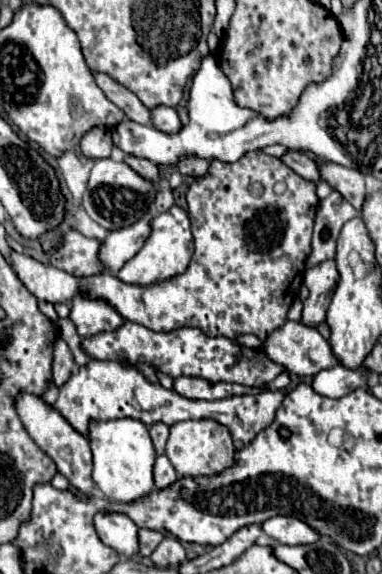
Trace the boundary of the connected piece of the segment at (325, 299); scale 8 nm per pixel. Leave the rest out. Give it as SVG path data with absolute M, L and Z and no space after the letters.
M323 261L321 265L315 265L313 269L305 269L305 287L309 289L309 297L303 301L303 313L301 323L307 327L317 327L325 321L331 295L337 287L339 271L335 267L335 261Z

